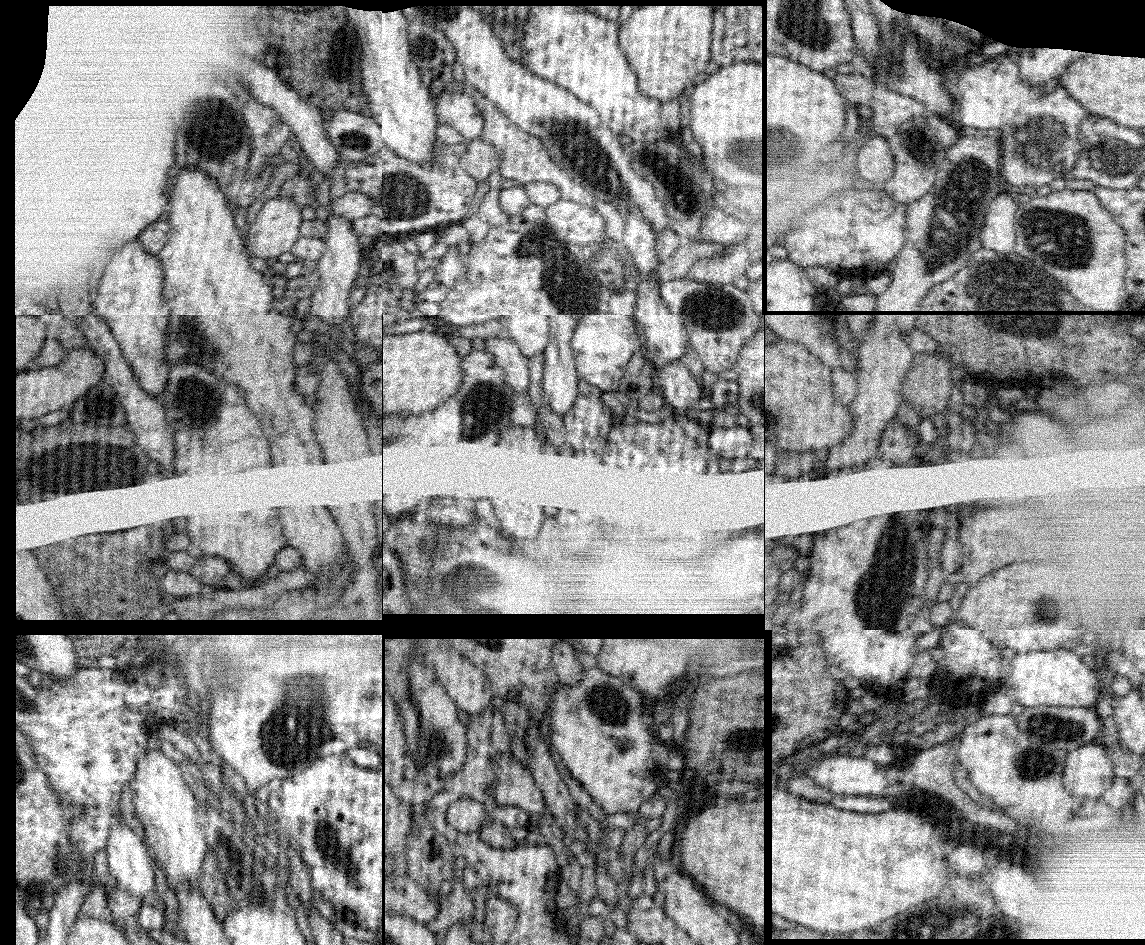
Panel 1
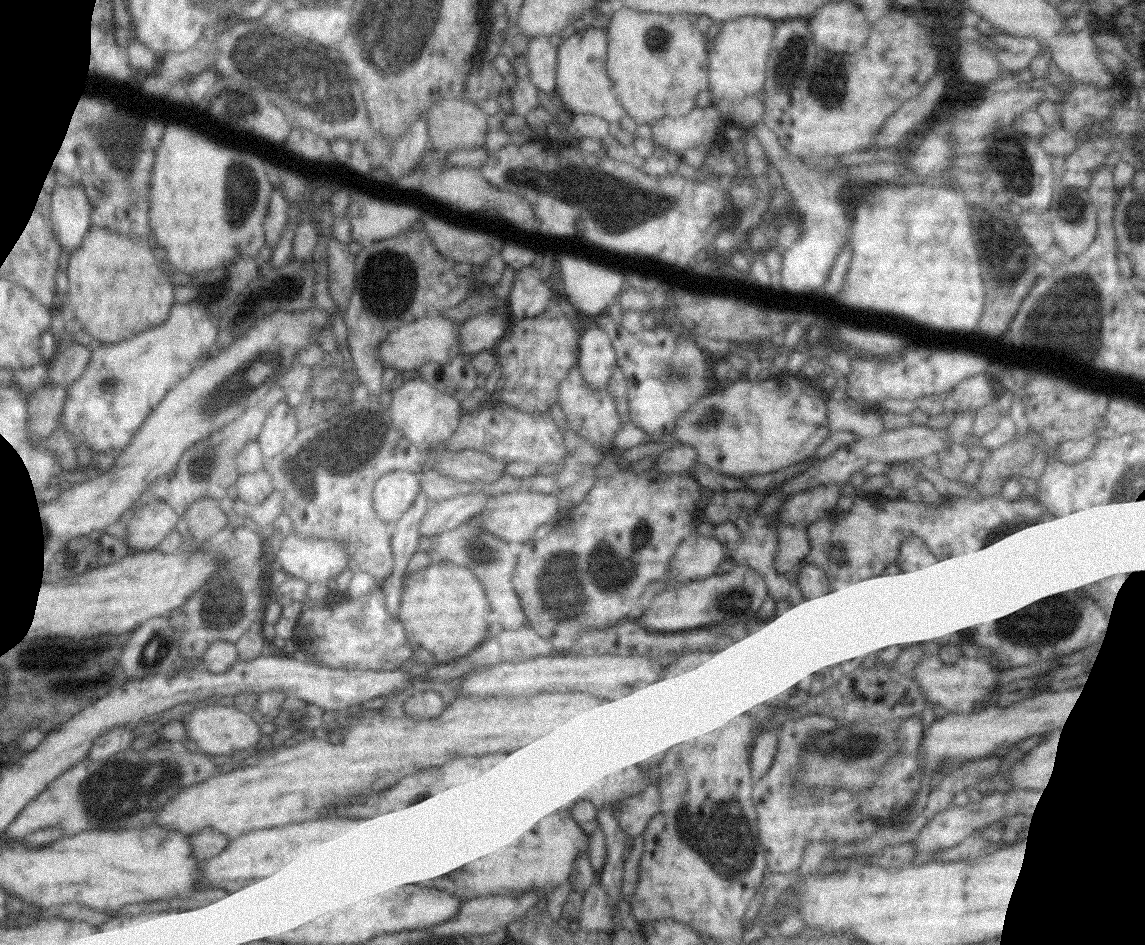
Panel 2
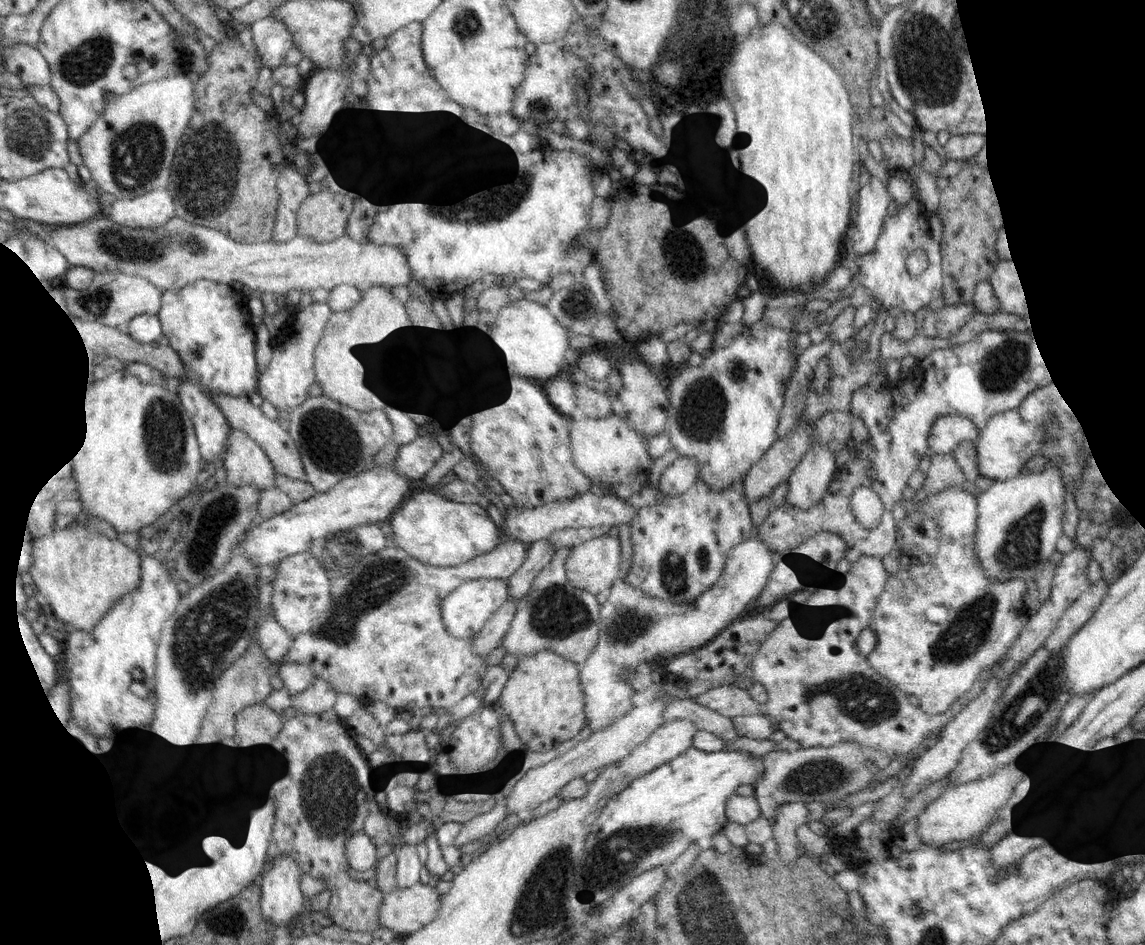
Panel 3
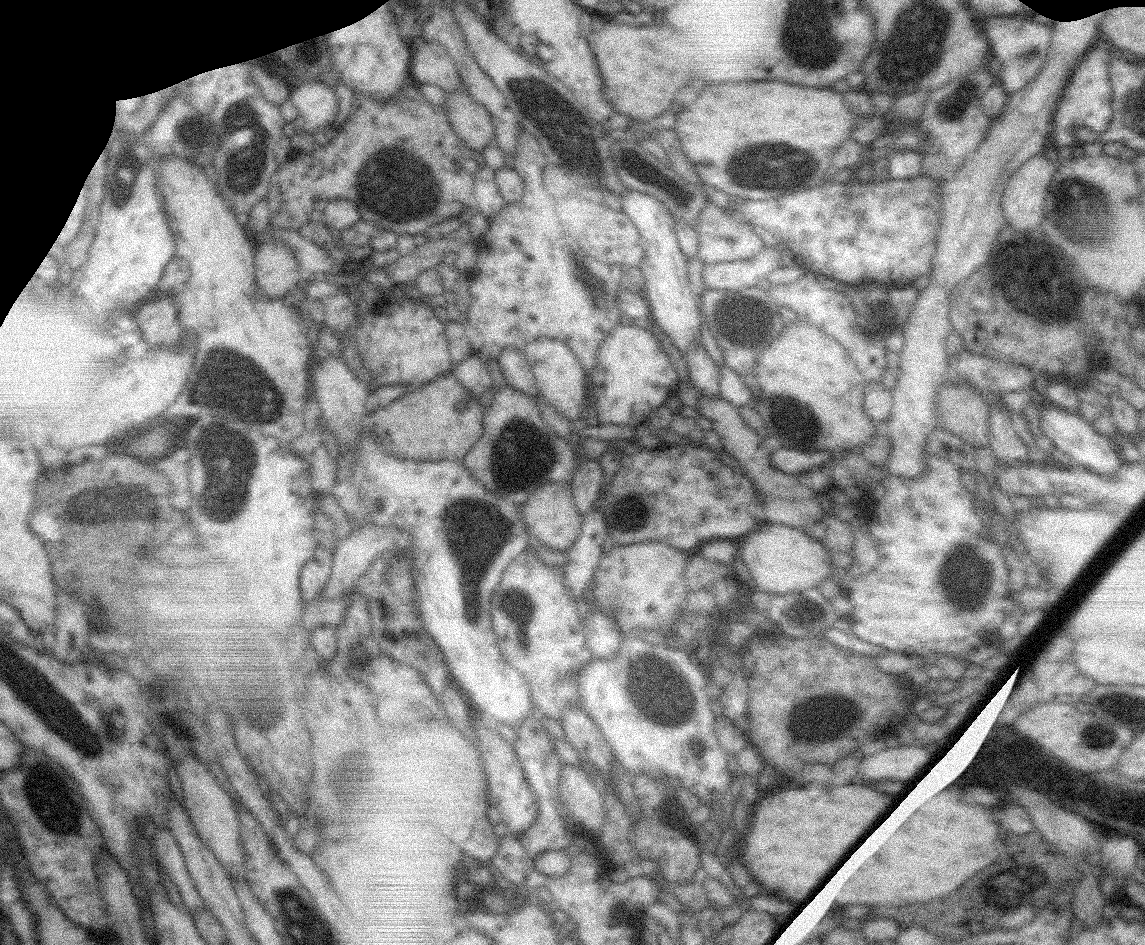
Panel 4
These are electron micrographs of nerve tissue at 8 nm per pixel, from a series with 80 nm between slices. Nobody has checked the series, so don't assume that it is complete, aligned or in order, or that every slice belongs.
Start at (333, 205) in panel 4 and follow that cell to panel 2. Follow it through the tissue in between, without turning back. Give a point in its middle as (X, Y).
(219, 656)

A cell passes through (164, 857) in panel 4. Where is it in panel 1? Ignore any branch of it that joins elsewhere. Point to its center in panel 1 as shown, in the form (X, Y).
(130, 864)

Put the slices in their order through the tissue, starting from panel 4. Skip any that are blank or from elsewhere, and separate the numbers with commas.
4, 3, 1, 2

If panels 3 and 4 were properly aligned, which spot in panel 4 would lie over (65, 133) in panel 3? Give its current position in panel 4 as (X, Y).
(1144, 151)

